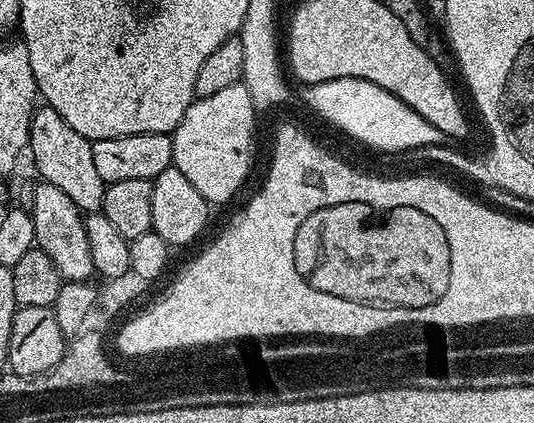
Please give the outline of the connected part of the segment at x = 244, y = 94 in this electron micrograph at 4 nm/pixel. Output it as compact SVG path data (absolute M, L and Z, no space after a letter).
M239 83L218 90L216 94L211 94L211 98L194 99L187 114L183 114L179 126L173 129L172 167L178 168L210 205L227 203L240 190L241 183L248 178L249 163L253 160L253 119L258 116L259 112L252 106L247 86Z

